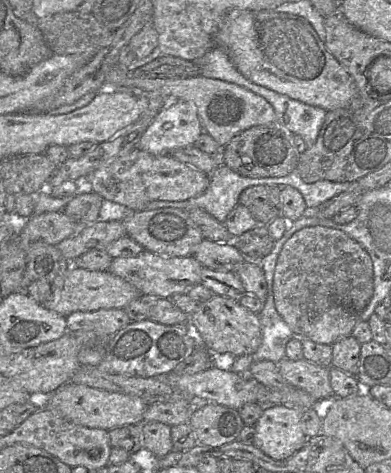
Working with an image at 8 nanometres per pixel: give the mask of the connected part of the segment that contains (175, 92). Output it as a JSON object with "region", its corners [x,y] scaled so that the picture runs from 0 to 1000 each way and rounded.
{"region":[[[304,135],[281,144],[269,156],[271,186],[340,190],[368,201],[412,199],[430,211],[488,216],[504,233],[519,277],[565,311],[575,311],[604,283],[647,266],[708,262],[698,226],[668,203],[606,178],[517,159],[473,167],[358,165],[340,156],[340,148]]]}

